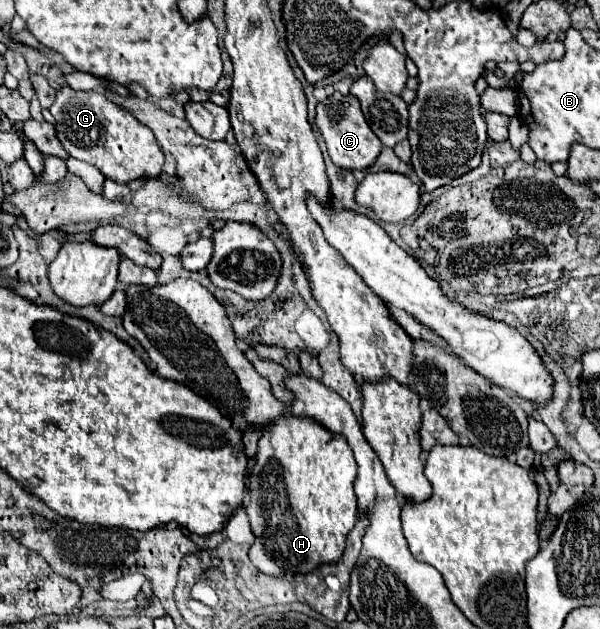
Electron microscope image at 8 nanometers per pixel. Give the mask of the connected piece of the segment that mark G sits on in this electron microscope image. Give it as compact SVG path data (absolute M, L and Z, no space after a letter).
M64 85L56 93L56 101L50 107L56 119L56 133L66 151L80 161L98 167L104 177L126 183L140 177L158 177L162 173L164 155L154 133L142 125L130 111L108 101L96 91L74 91Z

